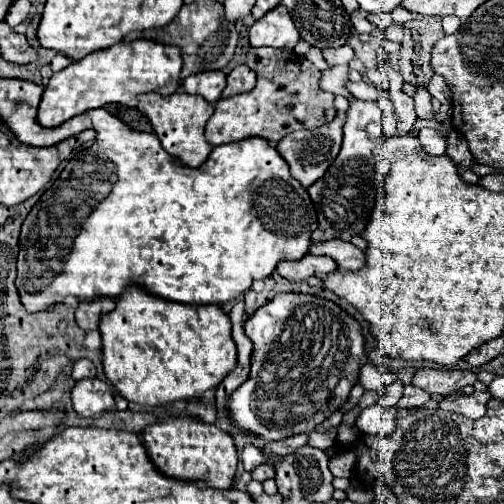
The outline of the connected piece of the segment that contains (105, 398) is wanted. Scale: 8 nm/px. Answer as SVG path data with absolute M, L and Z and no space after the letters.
M82 379L72 389L72 405L80 417L94 417L114 407L114 395L106 381Z

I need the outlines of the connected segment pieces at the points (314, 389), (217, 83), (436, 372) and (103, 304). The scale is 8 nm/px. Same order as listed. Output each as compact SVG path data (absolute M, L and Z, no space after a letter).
M278 293L272 301L262 305L254 315L246 319L244 329L246 337L250 337L250 341L254 343L252 371L248 381L230 395L228 409L232 423L238 429L256 435L264 443L316 429L348 401L352 387L358 383L360 367L370 361L368 351L364 347L360 323L340 305L316 295Z
M206 71L206 73L194 73L184 79L182 89L192 95L202 95L206 101L216 103L222 95L222 89L226 87L226 73L224 71Z
M418 369L412 385L428 391L428 393L436 393L436 395L452 395L456 391L460 391L464 385L474 385L476 383L476 373L470 369Z
M96 297L90 301L80 301L78 309L76 309L76 321L84 331L98 329L100 315L108 313L112 309L114 309L114 299L110 299L110 297Z

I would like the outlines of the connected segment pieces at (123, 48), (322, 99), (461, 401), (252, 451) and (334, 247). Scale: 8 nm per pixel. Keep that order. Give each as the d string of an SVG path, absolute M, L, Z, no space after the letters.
M136 39L136 41L120 41L112 47L94 51L90 55L86 55L84 59L78 59L74 63L70 63L66 69L54 73L44 89L42 95L42 103L38 107L38 123L44 127L56 127L64 121L68 121L74 115L80 115L88 109L94 107L104 107L108 103L122 103L128 107L136 107L138 105L138 95L140 93L150 93L156 91L160 95L172 95L180 89L180 73L182 73L182 53L180 47L174 45L164 45L164 43L156 43L156 41L148 41L148 39Z
M256 47L246 55L246 65L256 71L258 83L250 93L220 99L214 115L206 123L206 139L210 145L240 141L252 135L268 139L276 145L282 137L298 129L314 129L330 123L336 117L334 93L320 89L322 71L314 67L304 55L290 49Z
M474 391L472 395L456 395L452 399L442 399L440 401L440 409L450 409L456 411L468 419L480 419L486 413L486 403L490 401L490 393L480 393Z
M246 445L244 451L242 451L242 463L244 463L244 469L246 471L252 471L258 463L262 463L262 453L254 447L254 445Z
M324 241L310 247L312 255L332 257L342 271L360 271L366 265L366 255L348 241Z

